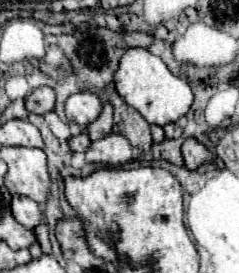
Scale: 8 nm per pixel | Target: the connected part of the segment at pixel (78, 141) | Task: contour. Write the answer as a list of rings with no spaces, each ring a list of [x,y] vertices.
[[[80,133],[80,135],[70,137],[68,143],[70,143],[70,149],[72,149],[72,151],[86,151],[88,145],[90,145],[90,139],[88,139],[86,133]]]

